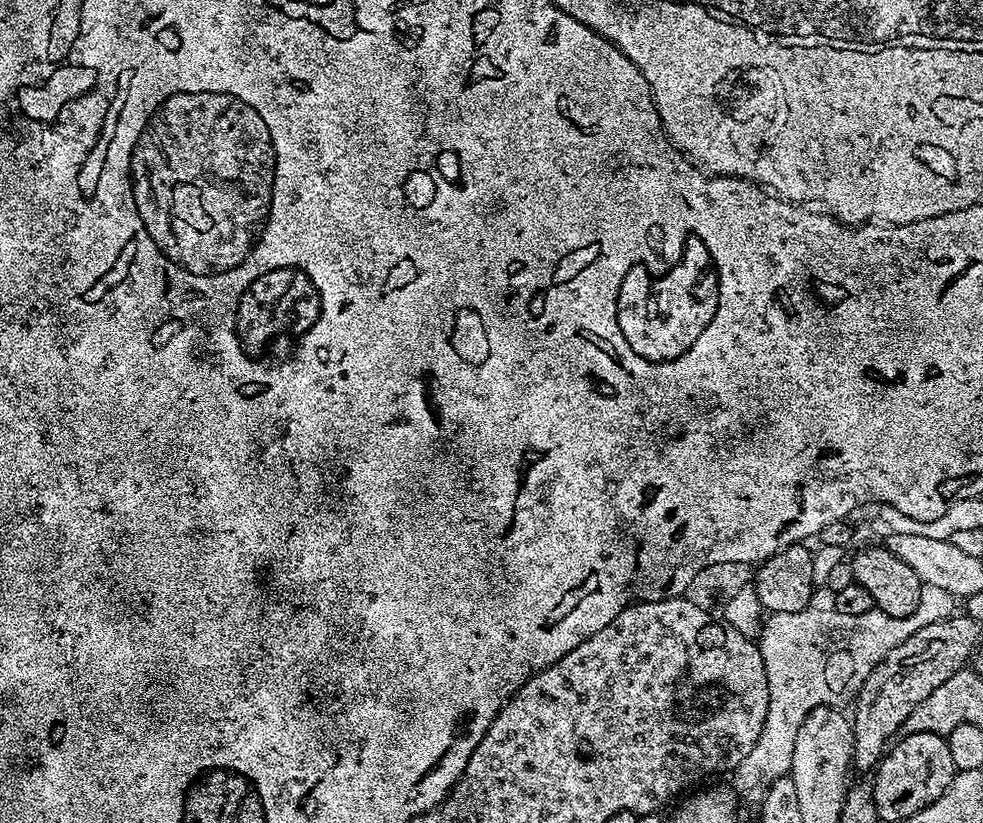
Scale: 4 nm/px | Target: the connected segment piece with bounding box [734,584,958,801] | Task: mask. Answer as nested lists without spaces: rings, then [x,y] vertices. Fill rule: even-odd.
[[[925,584],[920,589],[918,606],[906,618],[894,618],[875,610],[851,616],[850,614],[838,614],[830,606],[816,607],[809,606],[798,614],[773,612],[764,621],[764,628],[760,632],[758,643],[768,683],[768,713],[758,742],[734,770],[734,777],[736,776],[734,791],[741,801],[763,797],[768,785],[775,782],[780,776],[791,773],[794,738],[813,703],[812,695],[819,688],[828,687],[830,691],[841,692],[848,698],[855,697],[856,693],[860,691],[862,682],[866,682],[873,666],[882,662],[886,658],[886,654],[890,654],[890,650],[894,650],[894,646],[906,642],[906,638],[910,638],[910,634],[918,634],[918,630],[922,630],[922,626],[930,626],[939,620],[950,619],[957,611],[958,600],[946,590],[938,590],[934,586]]]

